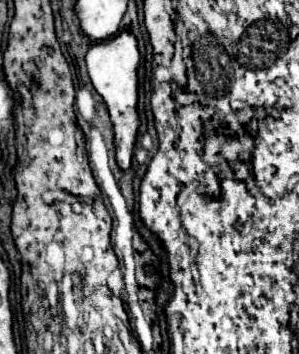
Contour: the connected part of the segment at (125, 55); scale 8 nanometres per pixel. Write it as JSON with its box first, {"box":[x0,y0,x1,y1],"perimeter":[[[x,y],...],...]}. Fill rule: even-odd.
{"box":[85,27,141,171],"perimeter":[[[123,27],[113,39],[105,39],[99,45],[95,43],[87,51],[85,63],[87,63],[87,71],[89,71],[89,77],[93,81],[95,91],[103,97],[103,101],[109,109],[113,135],[115,135],[115,161],[117,161],[119,169],[127,171],[127,169],[131,169],[133,149],[135,149],[135,143],[137,143],[137,131],[139,131],[139,125],[141,125],[141,117],[139,117],[139,111],[137,111],[137,103],[139,103],[137,71],[139,71],[139,65],[141,65],[137,37],[131,33],[129,27]]]}

